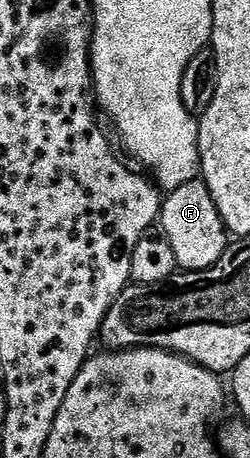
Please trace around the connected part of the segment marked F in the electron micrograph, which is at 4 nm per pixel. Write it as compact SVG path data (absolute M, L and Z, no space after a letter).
M202 180L189 184L181 184L181 188L170 191L161 202L161 230L162 237L173 248L176 267L180 271L204 270L227 251L229 245L229 231L221 220L213 198L209 196L209 188Z

